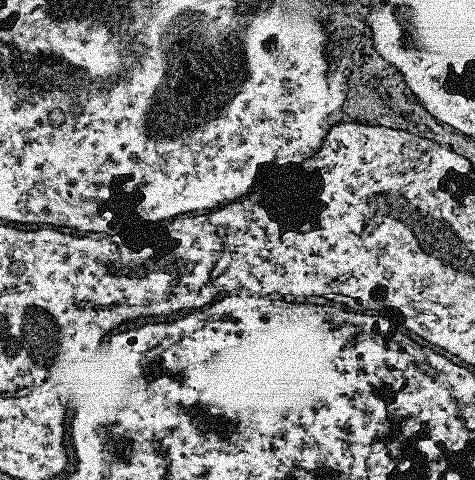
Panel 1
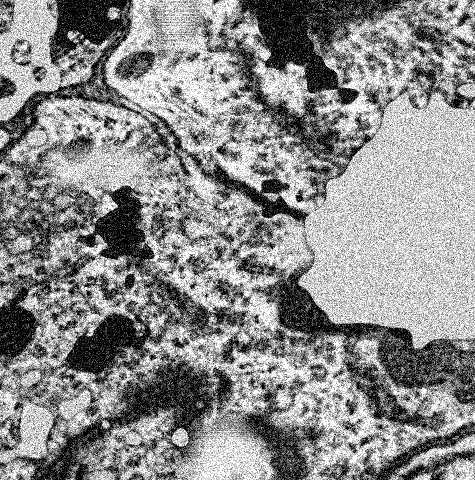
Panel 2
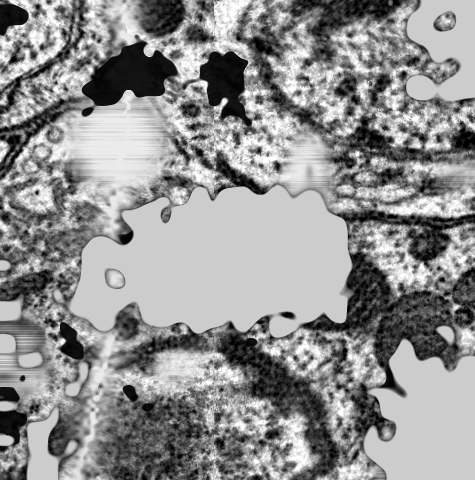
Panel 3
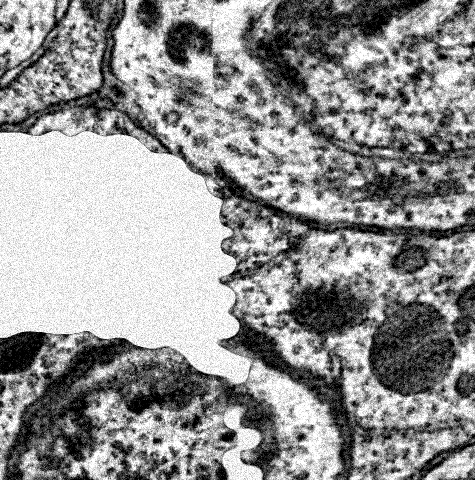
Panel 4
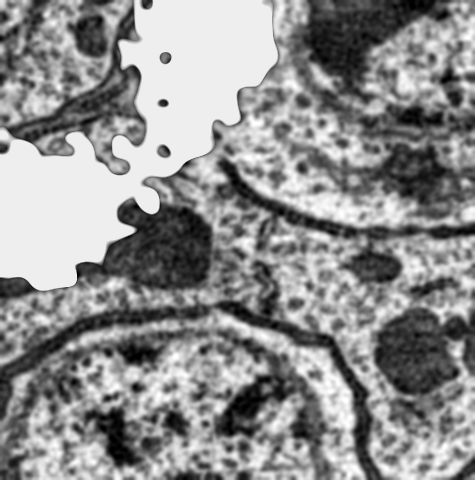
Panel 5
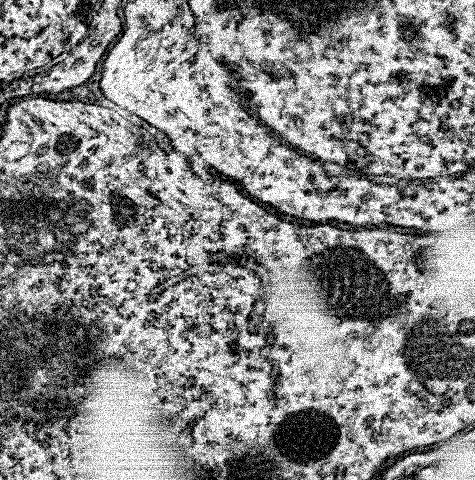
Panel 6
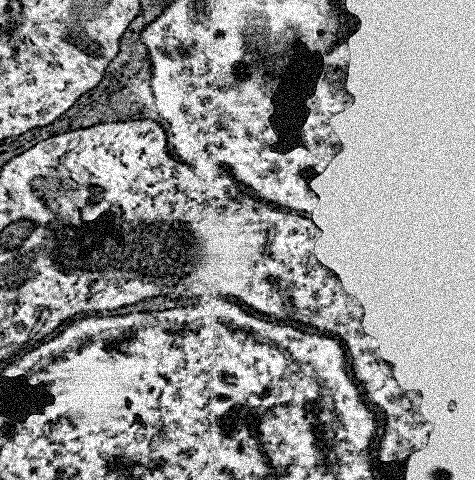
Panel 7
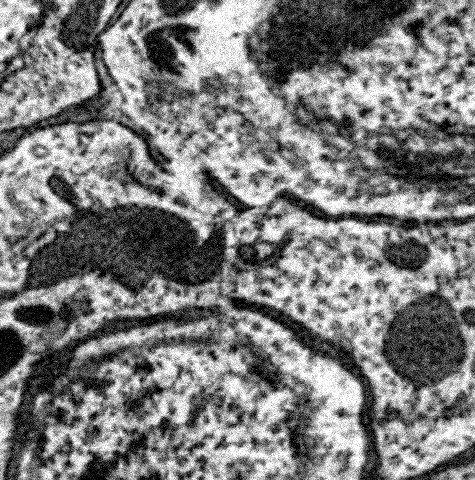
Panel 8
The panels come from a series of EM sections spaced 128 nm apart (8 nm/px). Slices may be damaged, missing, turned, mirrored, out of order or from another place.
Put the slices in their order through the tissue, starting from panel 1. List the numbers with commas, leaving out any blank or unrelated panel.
1, 7, 5, 8, 4, 3, 2, 6

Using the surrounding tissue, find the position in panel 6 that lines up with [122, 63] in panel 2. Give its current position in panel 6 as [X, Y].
[111, 65]

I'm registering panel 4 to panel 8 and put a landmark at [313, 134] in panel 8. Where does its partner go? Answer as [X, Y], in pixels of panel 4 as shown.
[327, 125]

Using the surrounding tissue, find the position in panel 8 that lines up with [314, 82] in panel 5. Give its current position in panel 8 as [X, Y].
[300, 91]

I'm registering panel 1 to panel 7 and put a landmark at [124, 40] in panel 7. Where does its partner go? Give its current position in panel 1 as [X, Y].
[367, 41]

